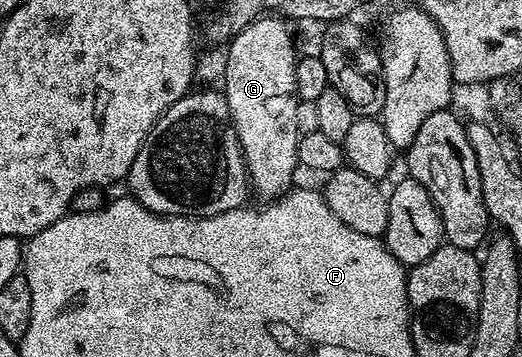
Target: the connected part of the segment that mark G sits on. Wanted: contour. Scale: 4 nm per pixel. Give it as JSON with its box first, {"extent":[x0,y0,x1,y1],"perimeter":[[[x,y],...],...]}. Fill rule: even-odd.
{"extent":[223,16,299,200],"perimeter":[[[277,16],[256,18],[250,26],[243,28],[243,32],[236,34],[227,46],[229,59],[225,62],[223,93],[227,100],[229,119],[233,122],[233,131],[241,145],[241,155],[245,158],[245,170],[249,174],[252,193],[258,194],[261,200],[276,200],[286,193],[294,185],[293,169],[299,166],[299,135],[295,124],[295,108],[299,101],[295,88],[295,63],[299,54],[293,51],[293,38],[284,24]]]}

